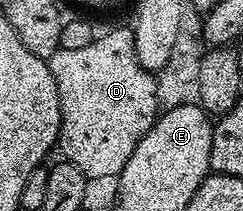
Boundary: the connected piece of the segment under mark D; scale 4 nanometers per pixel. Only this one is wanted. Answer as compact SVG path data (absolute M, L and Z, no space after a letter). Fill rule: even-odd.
M129 26L115 28L101 36L103 42L107 42L107 50L99 50L99 54L107 54L111 70L95 70L95 58L83 58L81 48L59 48L47 59L50 72L58 84L58 99L61 100L62 124L57 143L59 152L62 152L60 155L80 168L82 174L92 181L109 177L112 179L128 163L129 156L155 122L159 112L157 78L137 60L134 29Z

